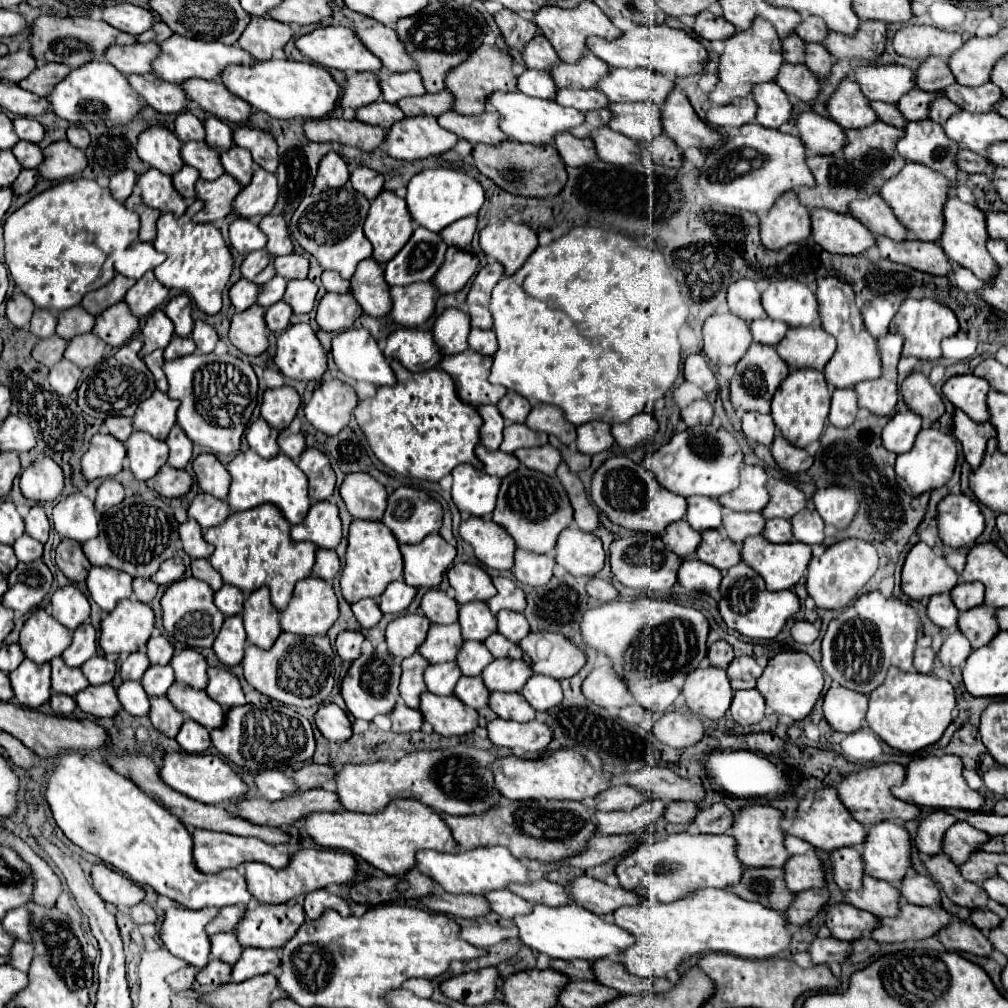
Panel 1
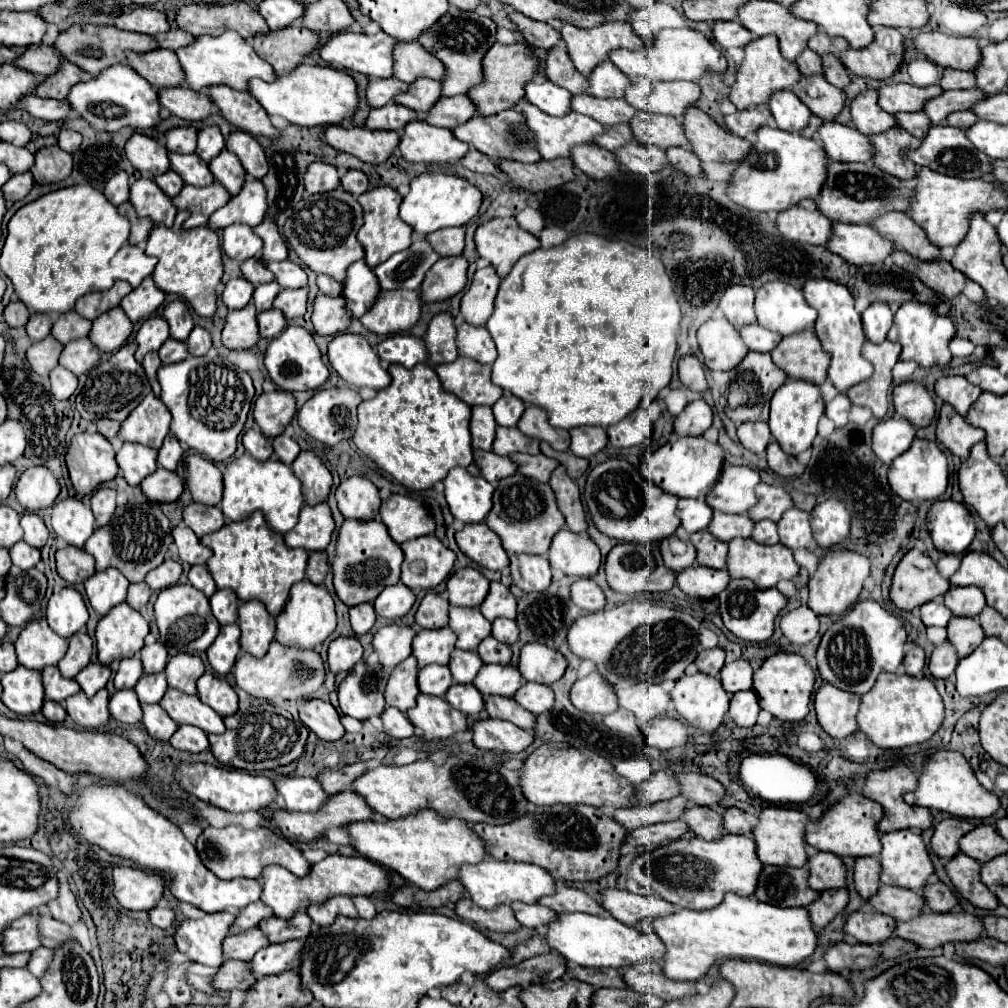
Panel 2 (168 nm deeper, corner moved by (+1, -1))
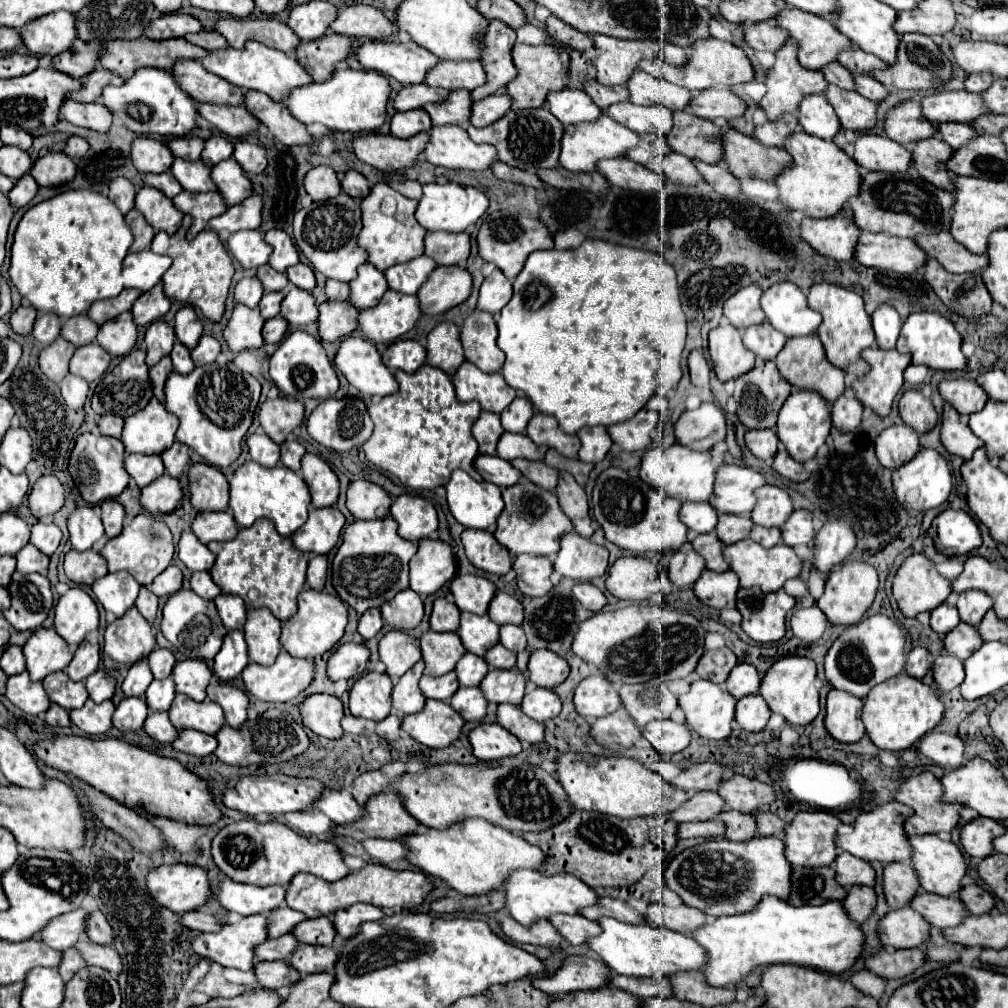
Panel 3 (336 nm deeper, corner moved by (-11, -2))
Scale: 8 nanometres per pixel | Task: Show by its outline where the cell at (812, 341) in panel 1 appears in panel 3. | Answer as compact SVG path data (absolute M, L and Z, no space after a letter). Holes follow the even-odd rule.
M804 335L804 337L788 339L788 345L784 345L784 349L776 357L776 365L790 385L794 385L798 389L814 389L830 403L836 401L844 393L846 373L840 371L838 367L834 367L826 359L826 353L824 353L824 347L822 347L822 341L818 335Z

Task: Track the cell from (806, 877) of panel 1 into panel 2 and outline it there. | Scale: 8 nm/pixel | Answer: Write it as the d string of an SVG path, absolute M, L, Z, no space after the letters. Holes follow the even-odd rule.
M818 852L810 856L810 888L828 890L846 886L846 866L842 858L830 852Z

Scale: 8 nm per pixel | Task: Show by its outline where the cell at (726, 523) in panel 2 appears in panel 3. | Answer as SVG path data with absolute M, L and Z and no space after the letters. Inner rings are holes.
M720 515L716 533L724 545L732 545L732 543L746 539L750 535L752 527L754 527L754 523L748 515Z

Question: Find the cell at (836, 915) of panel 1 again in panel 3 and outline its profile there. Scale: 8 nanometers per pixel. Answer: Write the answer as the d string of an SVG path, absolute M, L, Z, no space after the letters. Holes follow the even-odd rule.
M902 907L880 919L876 931L884 947L912 949L928 941L928 927L930 925L924 921L924 917L920 917L920 913L912 911L910 907Z

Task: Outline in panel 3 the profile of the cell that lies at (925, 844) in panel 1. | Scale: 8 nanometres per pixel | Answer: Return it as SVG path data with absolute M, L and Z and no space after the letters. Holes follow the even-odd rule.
M978 817L978 819L962 825L962 829L960 829L962 849L970 857L984 859L992 853L992 837L998 837L1000 833L1004 833L1004 829L1006 827L994 819Z

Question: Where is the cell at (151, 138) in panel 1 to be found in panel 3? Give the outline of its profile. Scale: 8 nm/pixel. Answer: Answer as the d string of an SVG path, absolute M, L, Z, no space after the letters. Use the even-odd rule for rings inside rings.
M138 137L132 143L132 161L140 173L164 173L170 171L174 155L160 141L152 137Z

